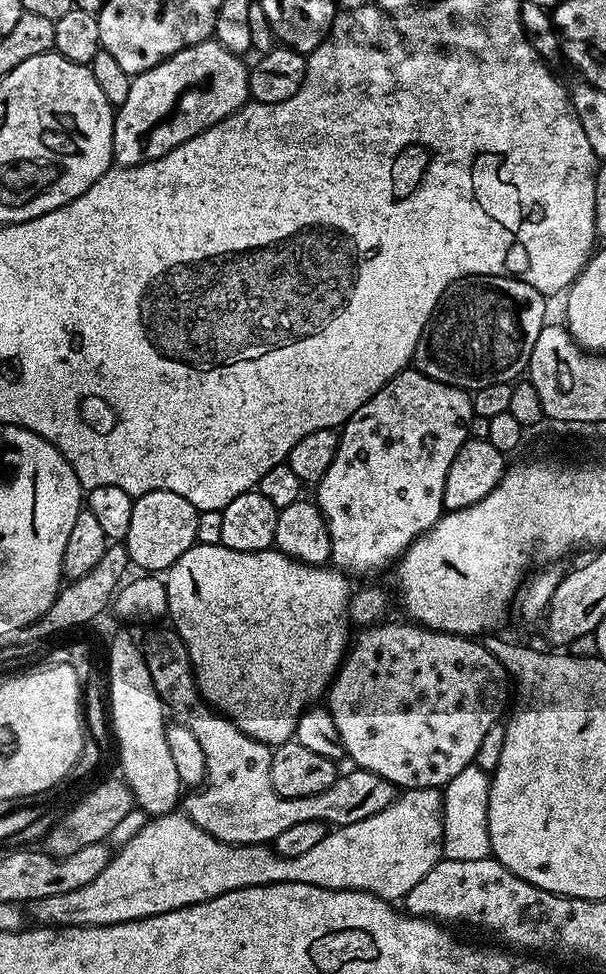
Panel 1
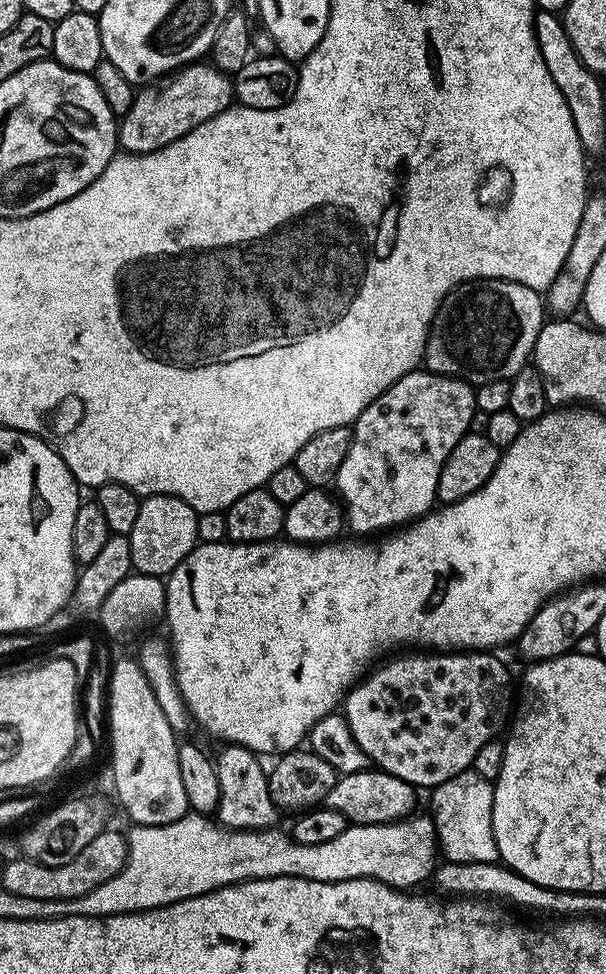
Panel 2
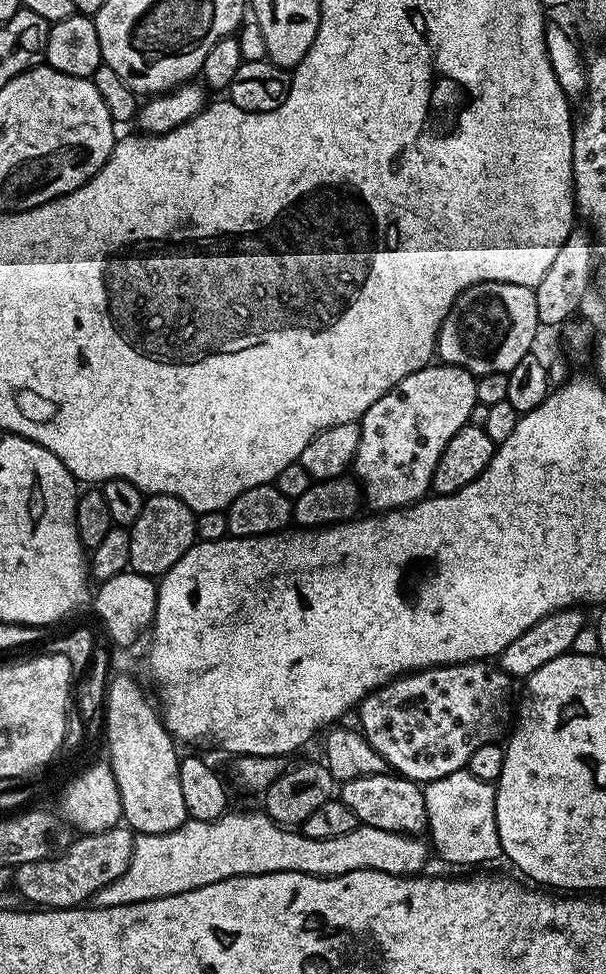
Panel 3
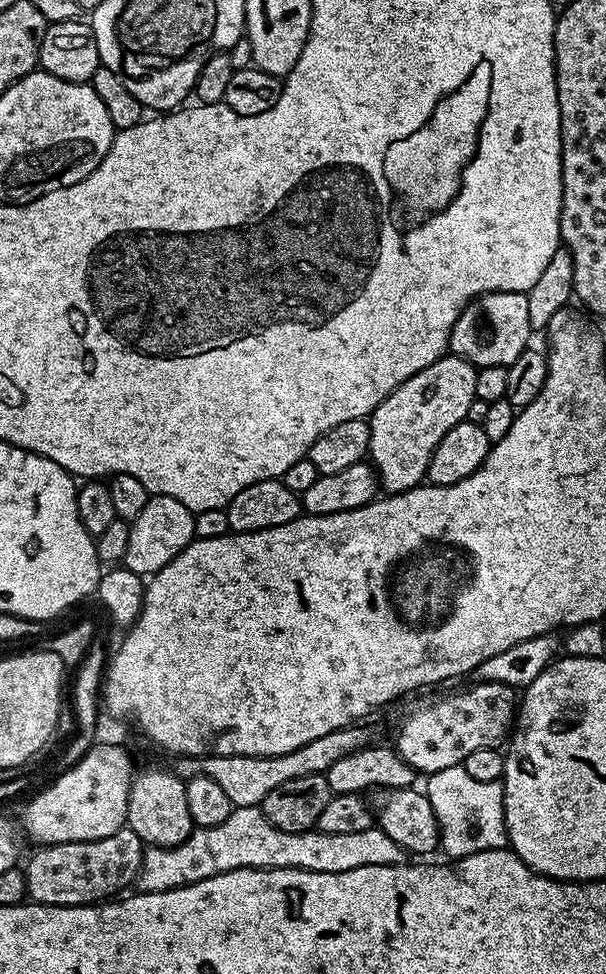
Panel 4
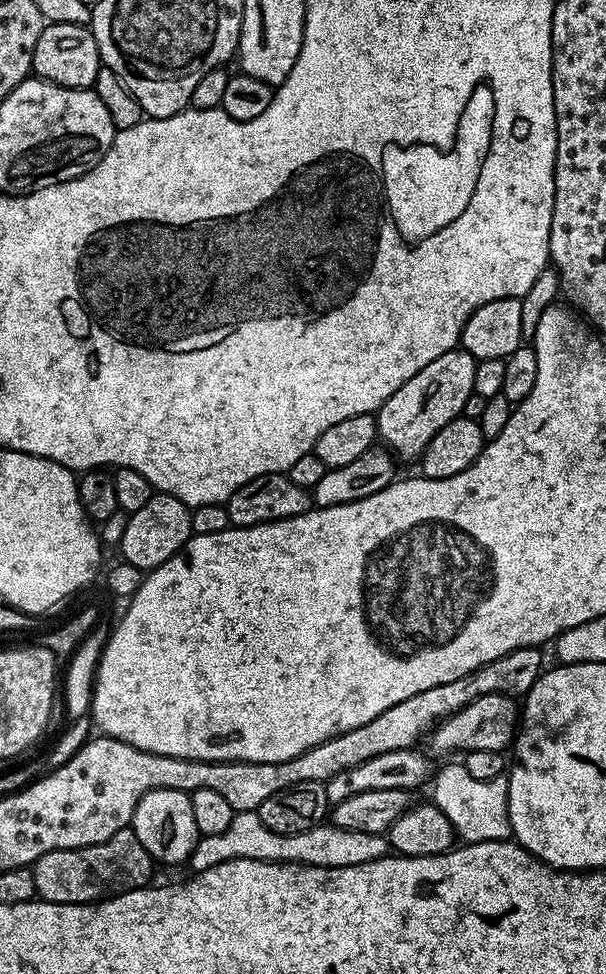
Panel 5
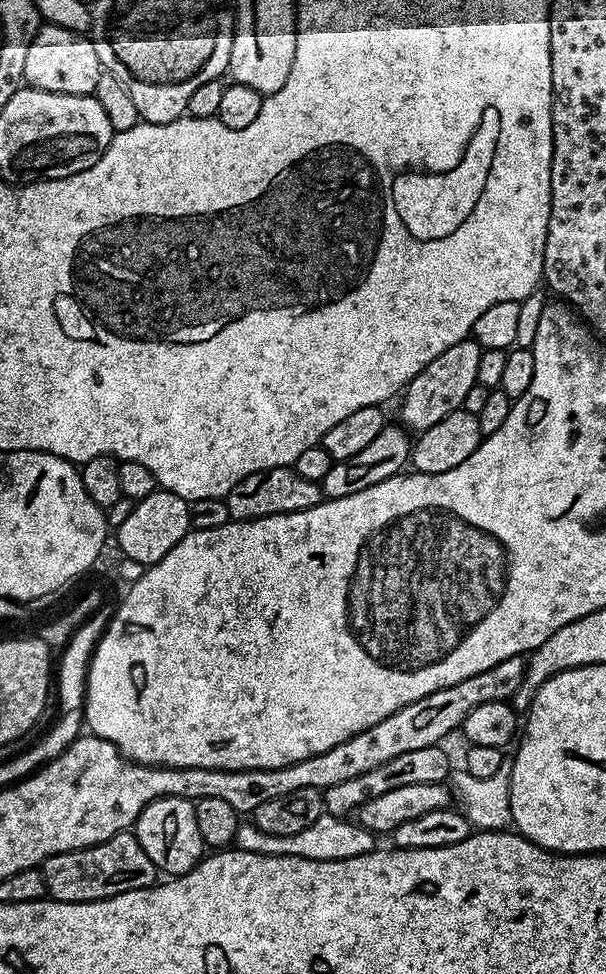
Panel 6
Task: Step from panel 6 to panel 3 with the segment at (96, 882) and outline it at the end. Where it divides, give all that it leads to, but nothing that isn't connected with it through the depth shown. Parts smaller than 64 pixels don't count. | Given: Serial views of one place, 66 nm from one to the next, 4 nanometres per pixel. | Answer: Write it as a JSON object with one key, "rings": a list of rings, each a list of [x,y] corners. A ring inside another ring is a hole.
{"rings":[[[117,826],[81,835],[67,850],[51,860],[18,864],[14,868],[14,888],[29,905],[44,908],[78,908],[87,905],[98,890],[110,886],[130,866],[136,836],[131,828]]]}

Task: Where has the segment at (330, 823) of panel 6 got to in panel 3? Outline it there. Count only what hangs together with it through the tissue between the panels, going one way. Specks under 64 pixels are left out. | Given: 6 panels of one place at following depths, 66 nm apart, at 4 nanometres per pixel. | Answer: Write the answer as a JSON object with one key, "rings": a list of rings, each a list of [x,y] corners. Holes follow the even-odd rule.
{"rings":[[[229,811],[221,820],[202,822],[188,819],[183,826],[166,834],[137,835],[134,842],[134,858],[122,878],[110,882],[94,897],[97,908],[106,906],[126,906],[134,902],[146,902],[154,898],[166,898],[174,894],[186,894],[186,890],[198,890],[198,886],[210,886],[235,876],[261,876],[275,872],[301,872],[311,876],[341,876],[350,870],[382,870],[395,876],[415,876],[423,873],[428,864],[427,843],[423,844],[420,836],[404,836],[400,832],[378,830],[357,826],[350,834],[341,834],[339,838],[306,838],[303,831],[278,824],[263,811],[235,812]]]}

